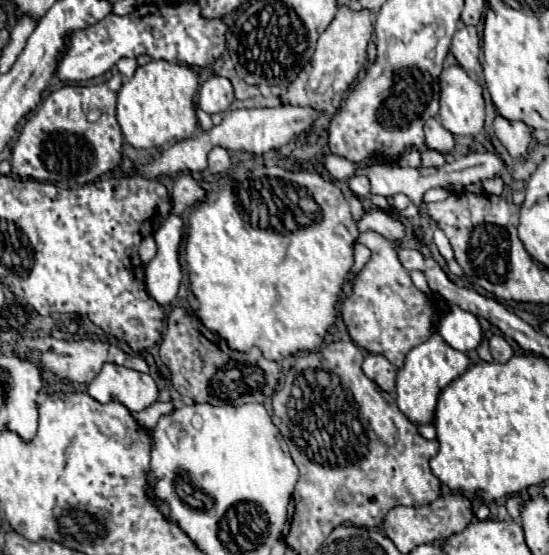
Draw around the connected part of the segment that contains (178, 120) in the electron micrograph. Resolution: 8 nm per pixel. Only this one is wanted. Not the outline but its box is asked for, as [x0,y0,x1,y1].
[117,59,199,149]

